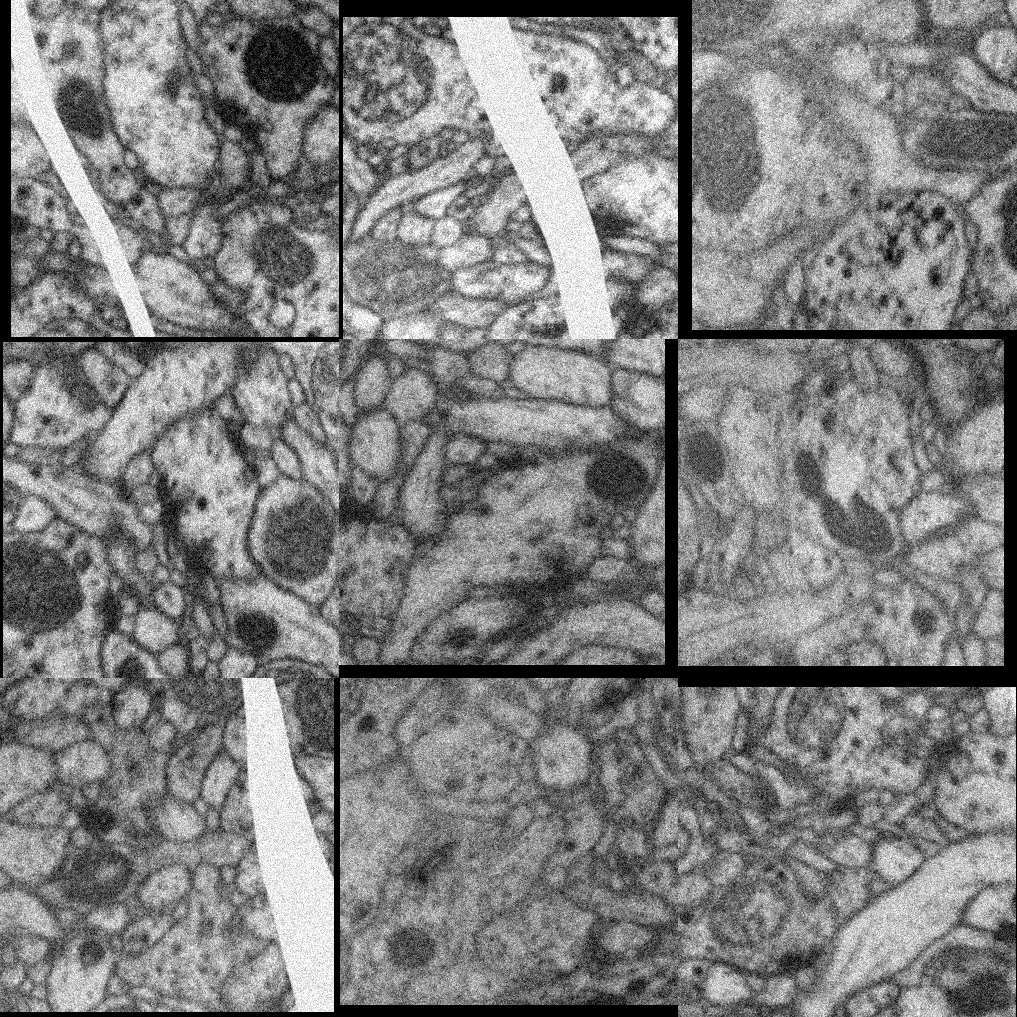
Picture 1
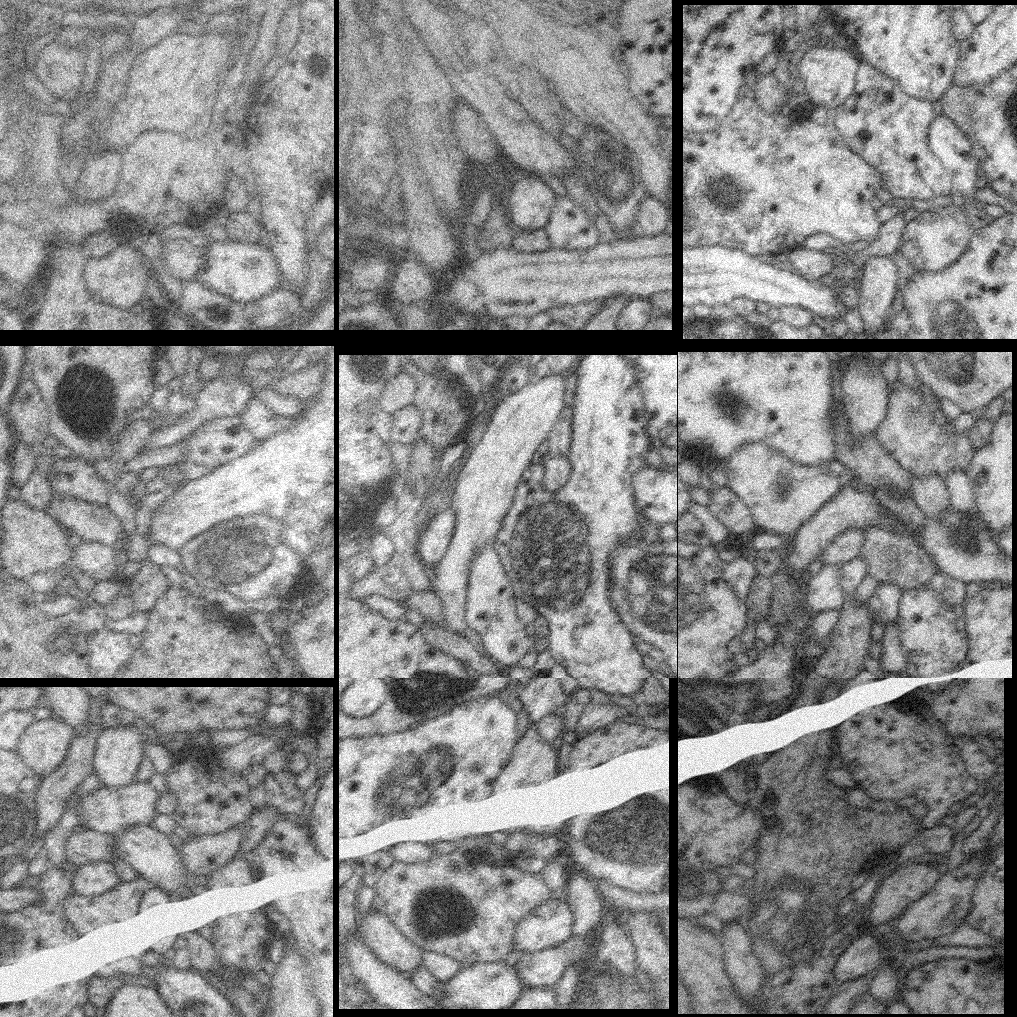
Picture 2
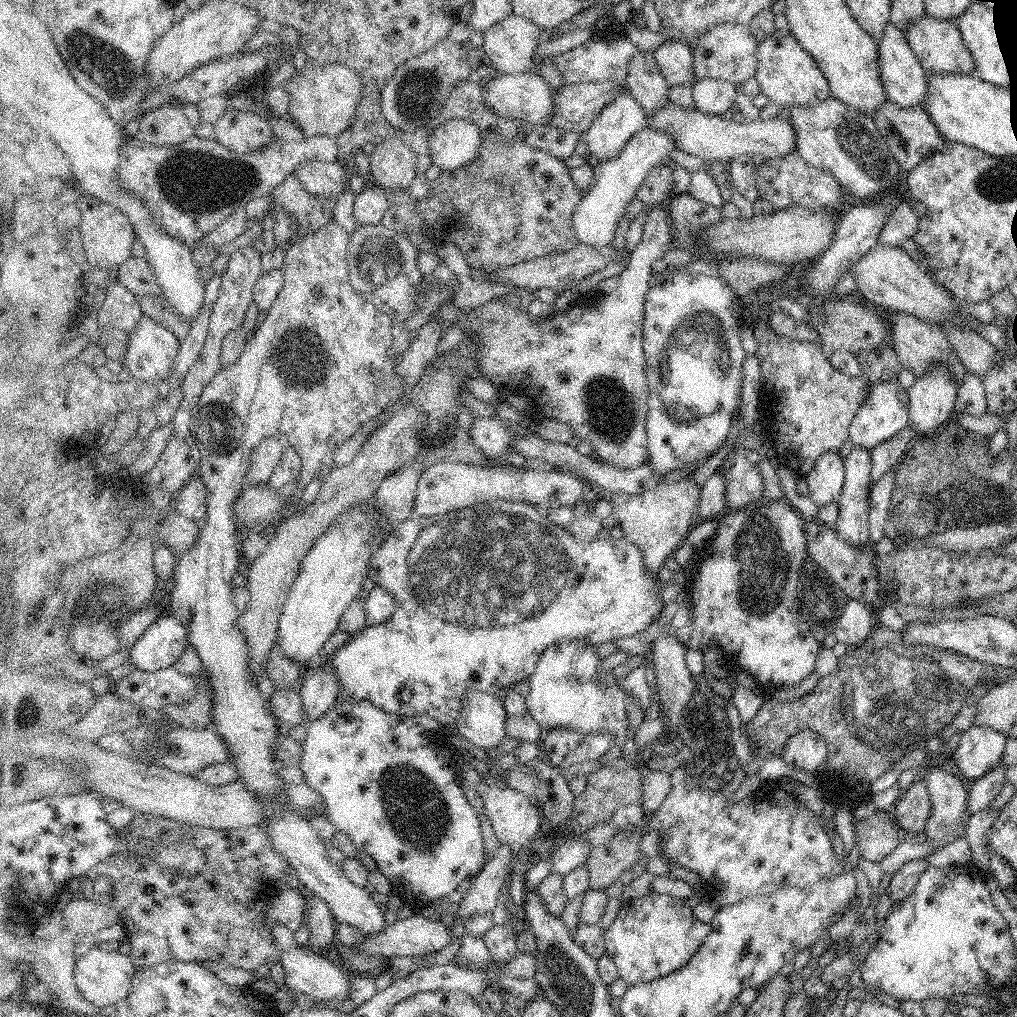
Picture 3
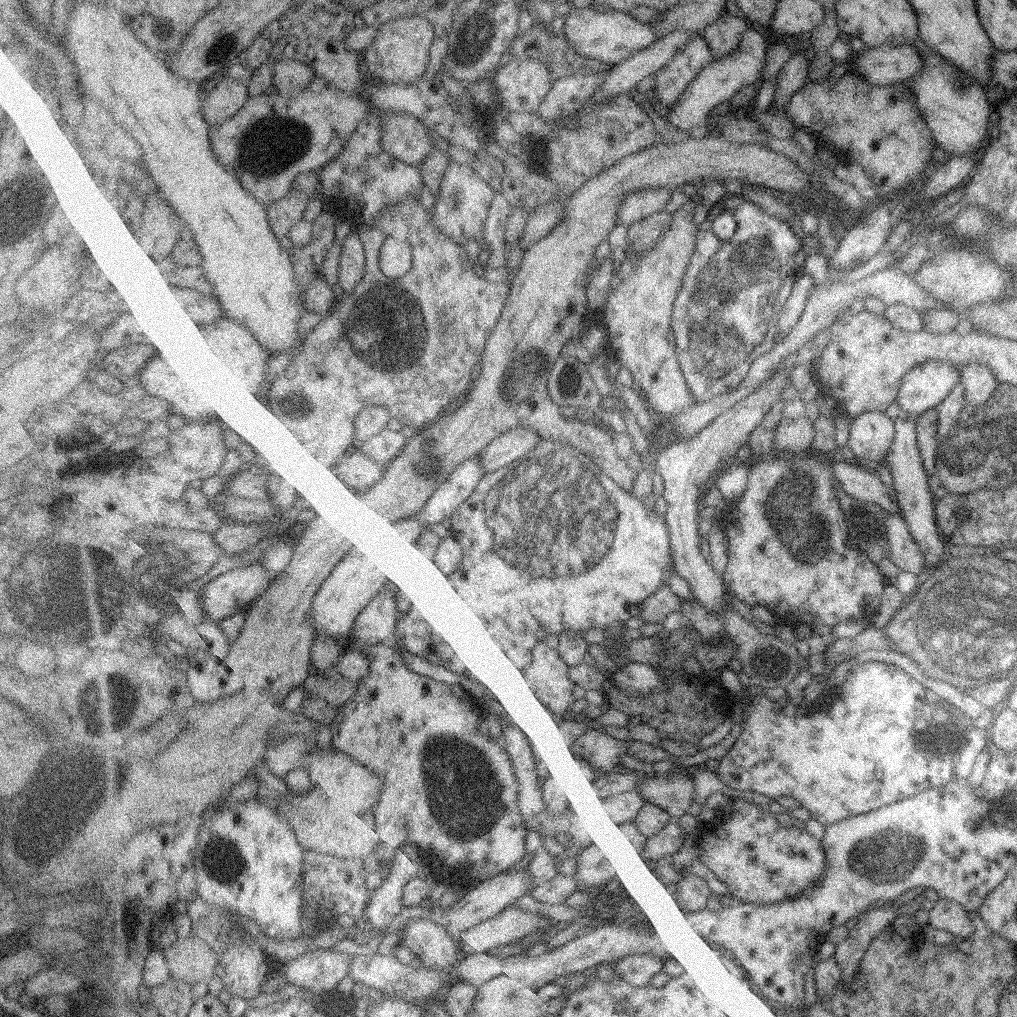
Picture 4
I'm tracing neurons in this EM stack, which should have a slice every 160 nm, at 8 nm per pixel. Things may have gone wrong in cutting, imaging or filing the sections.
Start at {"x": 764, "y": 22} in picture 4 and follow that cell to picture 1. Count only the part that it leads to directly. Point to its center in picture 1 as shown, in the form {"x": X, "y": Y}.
{"x": 412, "y": 396}

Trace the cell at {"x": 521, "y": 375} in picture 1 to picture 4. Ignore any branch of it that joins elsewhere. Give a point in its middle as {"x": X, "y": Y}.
{"x": 876, "y": 10}

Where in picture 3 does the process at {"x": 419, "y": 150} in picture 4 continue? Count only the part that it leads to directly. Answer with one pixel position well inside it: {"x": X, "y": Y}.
{"x": 328, "y": 180}

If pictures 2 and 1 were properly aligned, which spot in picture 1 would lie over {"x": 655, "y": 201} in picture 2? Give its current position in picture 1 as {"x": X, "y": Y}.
{"x": 39, "y": 526}

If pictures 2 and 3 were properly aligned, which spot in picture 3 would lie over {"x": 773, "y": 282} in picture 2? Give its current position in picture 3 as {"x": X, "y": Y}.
{"x": 308, "y": 857}

